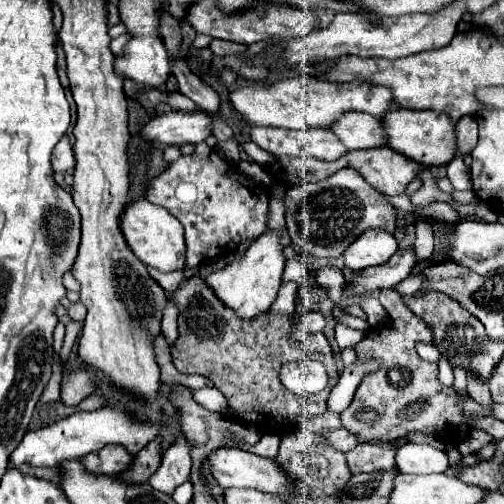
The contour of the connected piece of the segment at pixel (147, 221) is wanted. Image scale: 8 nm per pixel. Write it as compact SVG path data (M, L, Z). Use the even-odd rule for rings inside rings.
M145 199L129 203L121 215L121 229L123 229L123 235L125 235L131 251L147 267L155 267L163 273L181 271L185 267L187 247L185 247L185 239L183 239L183 225L171 213L167 213L163 207L153 205Z

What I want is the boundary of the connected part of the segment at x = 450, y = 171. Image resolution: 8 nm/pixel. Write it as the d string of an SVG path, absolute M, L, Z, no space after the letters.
M455 157L447 165L447 177L457 191L469 191L471 189L471 175L469 175L469 169L465 167L465 163L463 163L463 157Z

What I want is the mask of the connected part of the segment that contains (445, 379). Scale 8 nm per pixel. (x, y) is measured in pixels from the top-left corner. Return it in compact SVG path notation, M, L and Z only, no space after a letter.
M441 357L438 361L439 380L444 386L451 386L454 382L453 370L446 357Z

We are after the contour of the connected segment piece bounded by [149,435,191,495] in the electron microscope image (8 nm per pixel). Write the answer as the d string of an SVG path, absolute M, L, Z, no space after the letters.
M179 435L177 441L165 451L161 467L149 477L149 483L155 491L161 491L165 495L173 495L173 491L189 481L191 471L191 445L185 435Z

